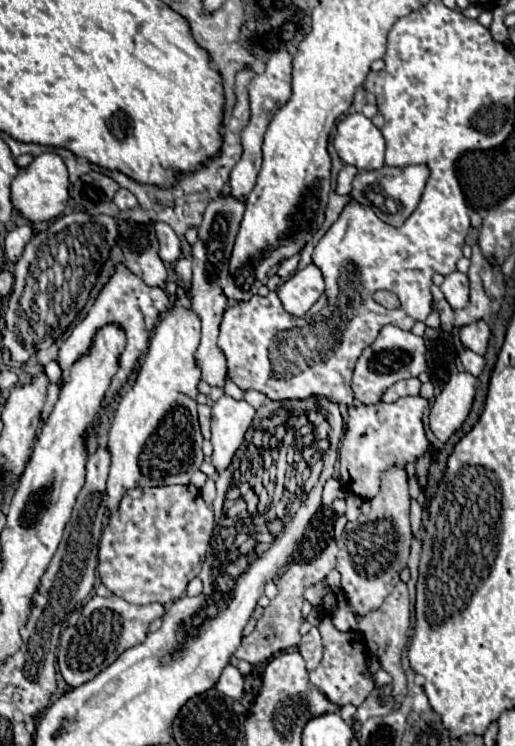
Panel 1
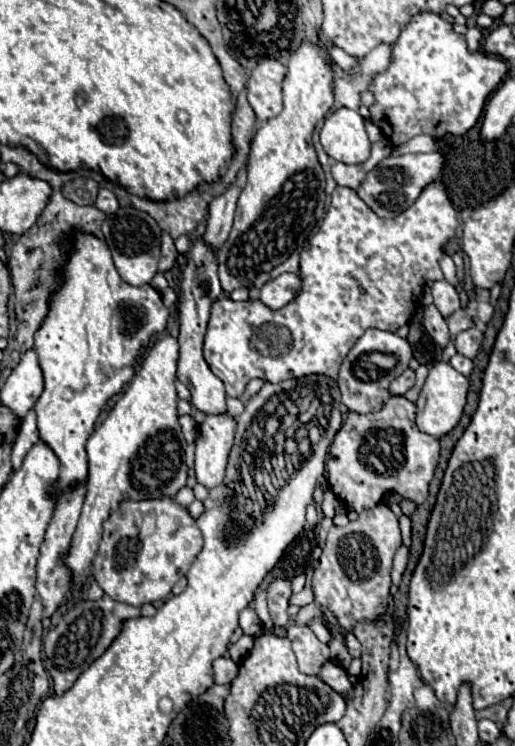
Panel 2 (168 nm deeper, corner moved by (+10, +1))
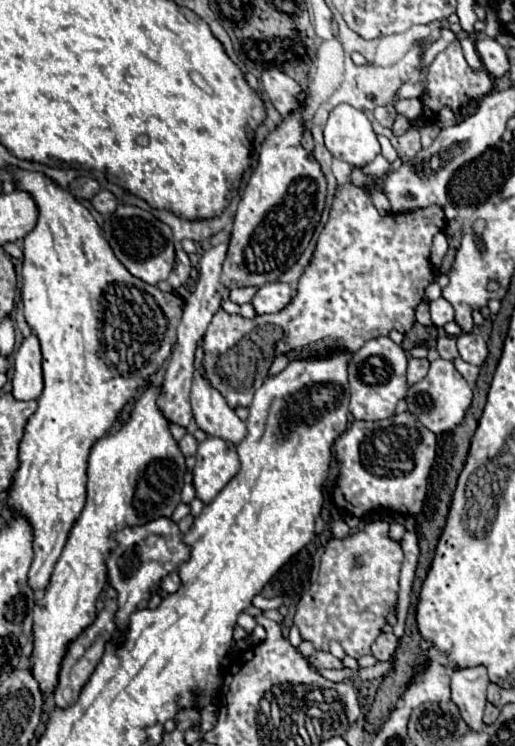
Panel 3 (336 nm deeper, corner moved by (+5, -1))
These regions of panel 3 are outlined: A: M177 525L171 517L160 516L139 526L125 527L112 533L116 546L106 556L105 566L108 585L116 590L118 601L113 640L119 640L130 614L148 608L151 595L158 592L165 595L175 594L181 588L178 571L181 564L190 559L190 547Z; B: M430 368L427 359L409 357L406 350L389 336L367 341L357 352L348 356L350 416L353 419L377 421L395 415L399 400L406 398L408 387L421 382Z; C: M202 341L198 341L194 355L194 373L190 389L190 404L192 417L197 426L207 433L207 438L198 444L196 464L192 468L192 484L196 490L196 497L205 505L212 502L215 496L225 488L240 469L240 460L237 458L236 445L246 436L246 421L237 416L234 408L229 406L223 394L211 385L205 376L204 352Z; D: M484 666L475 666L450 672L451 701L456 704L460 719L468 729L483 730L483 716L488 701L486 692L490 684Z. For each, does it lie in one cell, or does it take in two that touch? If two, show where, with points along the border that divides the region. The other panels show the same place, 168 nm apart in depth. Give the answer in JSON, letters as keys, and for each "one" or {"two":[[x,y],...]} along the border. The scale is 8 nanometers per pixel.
{"A":{"two":[[177,572],[171,571],[160,582],[161,591]]},"B":{"two":[[409,357],[405,369],[405,383],[407,387]]},"C":{"two":[[208,435],[223,437],[235,445]]},"D":"one"}

